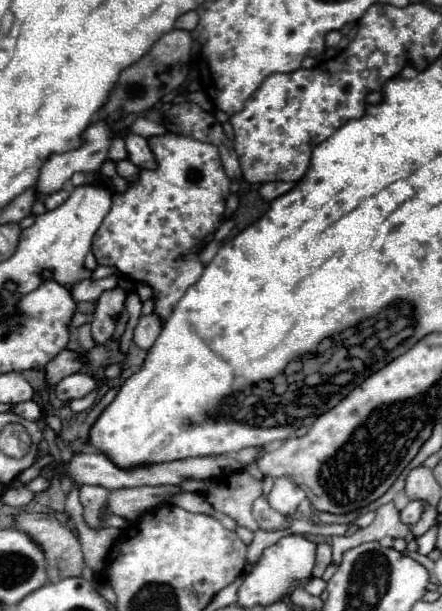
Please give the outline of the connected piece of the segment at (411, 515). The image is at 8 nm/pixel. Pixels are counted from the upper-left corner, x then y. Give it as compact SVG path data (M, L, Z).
M410 501L410 503L400 511L400 517L402 517L402 521L404 521L406 525L414 525L414 523L418 523L422 511L424 511L424 501Z

